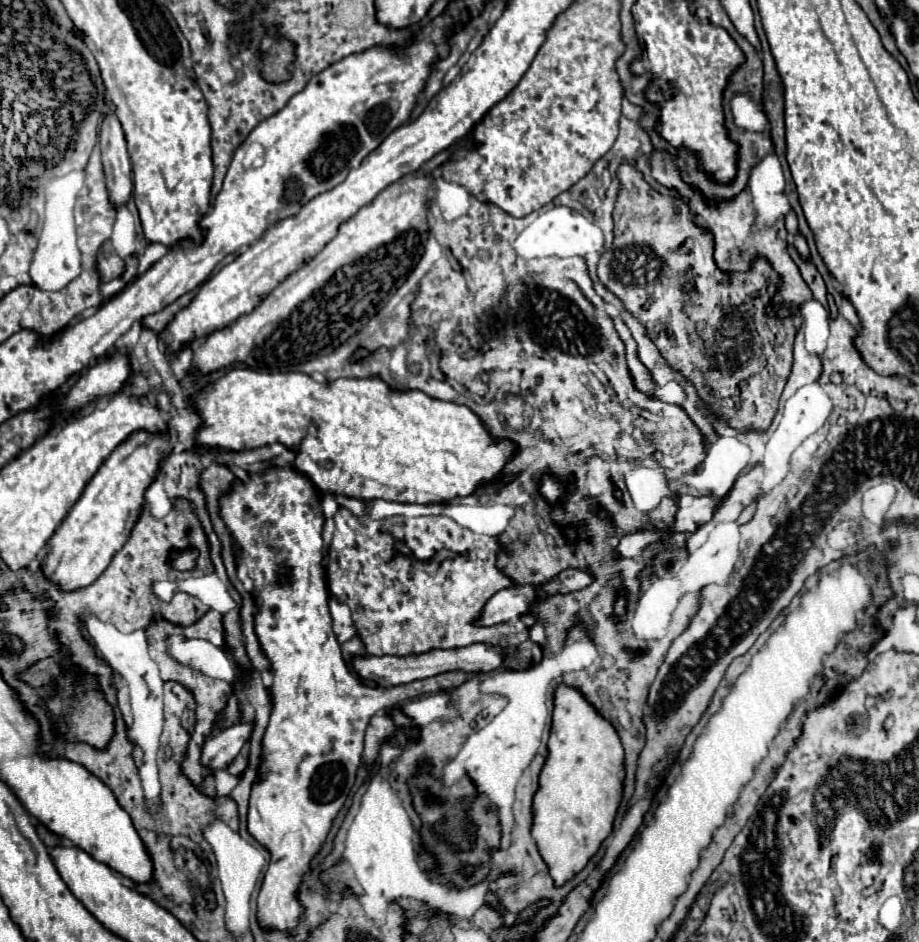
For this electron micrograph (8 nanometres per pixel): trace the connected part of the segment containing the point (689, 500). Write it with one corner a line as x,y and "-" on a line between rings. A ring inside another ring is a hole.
709,494
709,496
683,496
681,504
679,504
679,512
675,518
675,532
693,532
699,526
703,526
705,522
709,522
715,514
715,510
721,506
721,498

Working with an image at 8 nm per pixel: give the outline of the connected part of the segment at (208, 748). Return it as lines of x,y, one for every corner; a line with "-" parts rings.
241,722
235,726
229,726
225,730
219,730
205,742
201,750
201,764
209,766
211,770
225,770
229,762
239,754
241,746
251,738
253,722

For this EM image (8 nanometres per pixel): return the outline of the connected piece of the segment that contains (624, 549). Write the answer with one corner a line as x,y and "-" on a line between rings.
653,532
629,534
629,536
625,536
625,538
621,540
621,544
619,544
617,550
619,550
619,554
621,554
623,558
635,558
635,556
641,554
641,550
643,550
647,544
651,544
653,540
663,538
663,536
667,536
667,534
653,534

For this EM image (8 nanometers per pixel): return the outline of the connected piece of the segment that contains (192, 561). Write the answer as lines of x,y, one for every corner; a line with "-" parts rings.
187,546
187,548
181,548
181,550
173,548
169,552
169,564
171,564
171,568
173,570
181,570
181,572
183,570
193,570
197,566
197,558
199,558
199,552
193,546

